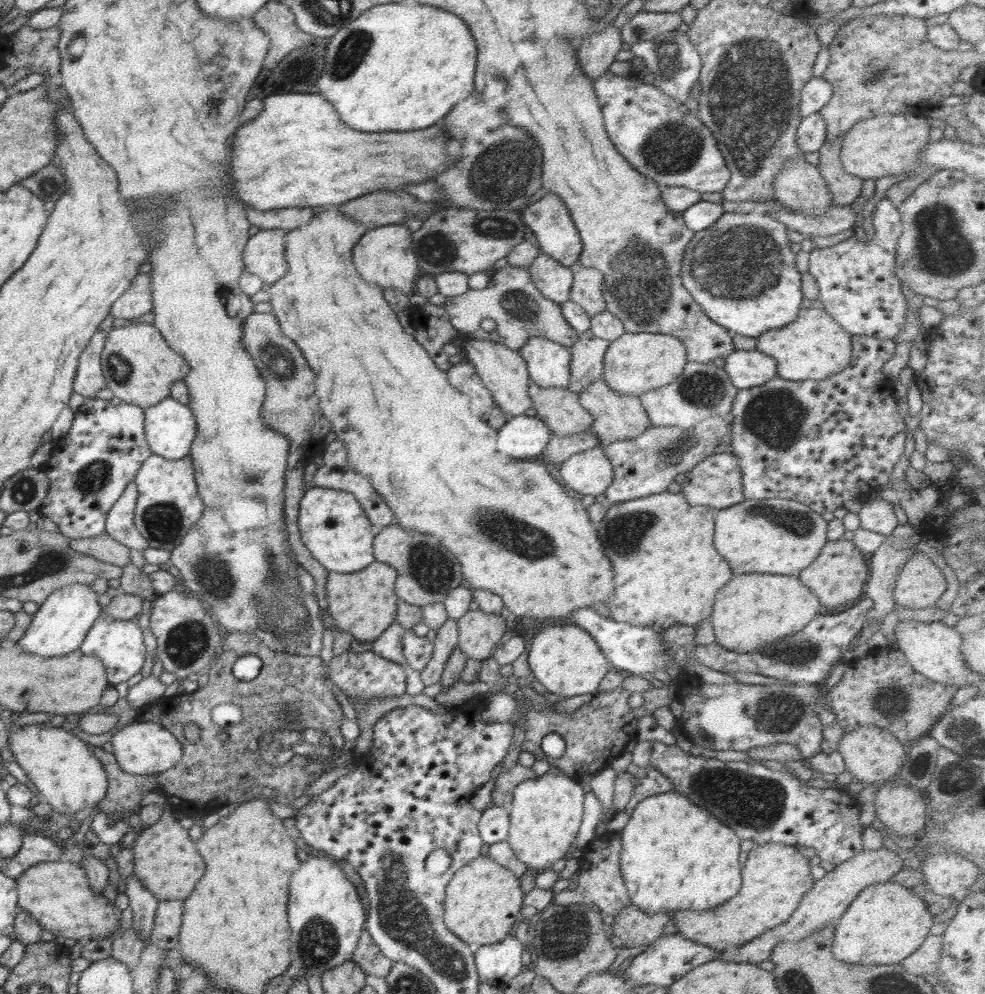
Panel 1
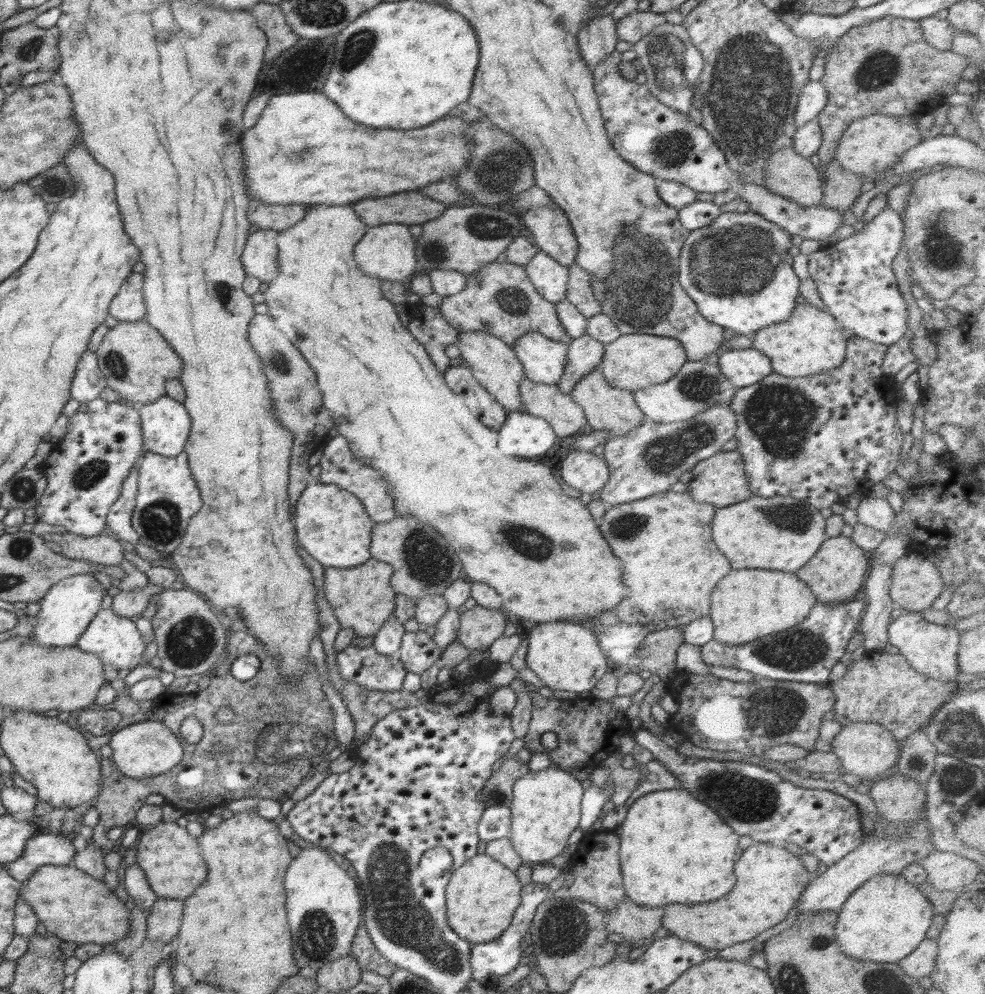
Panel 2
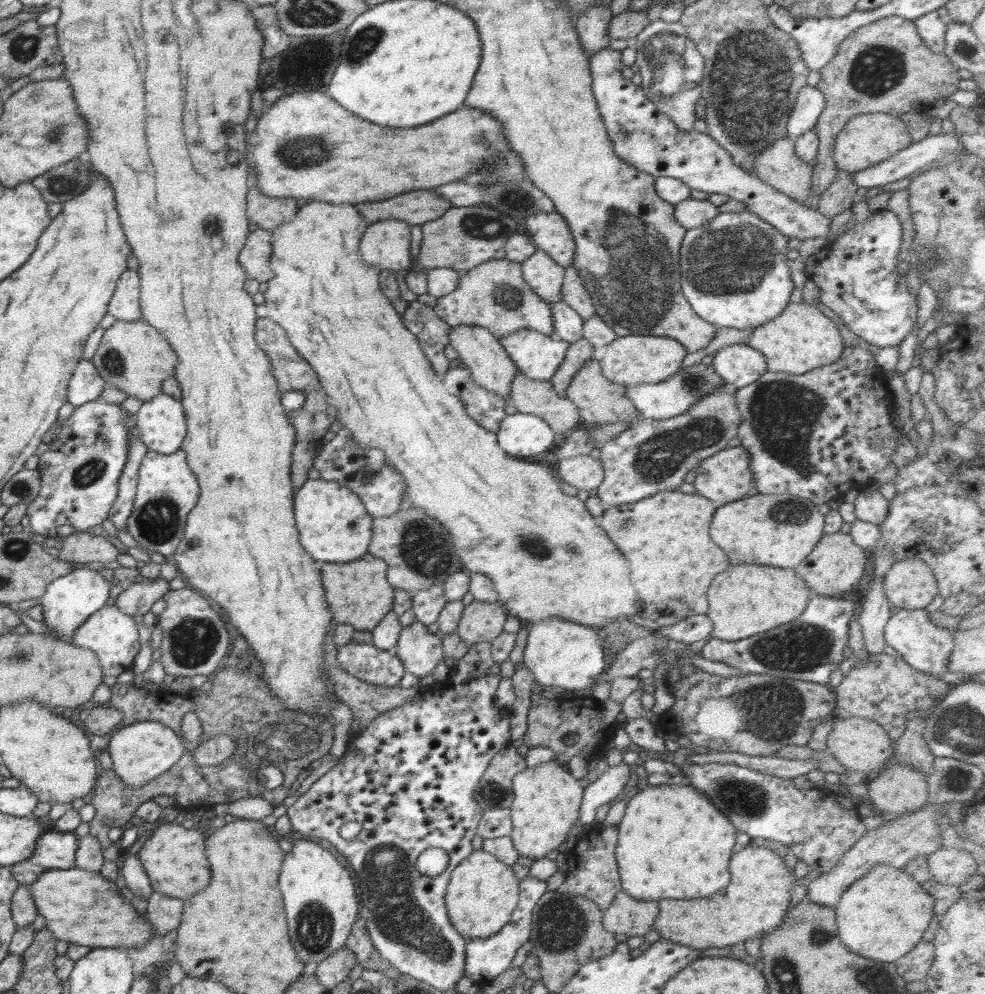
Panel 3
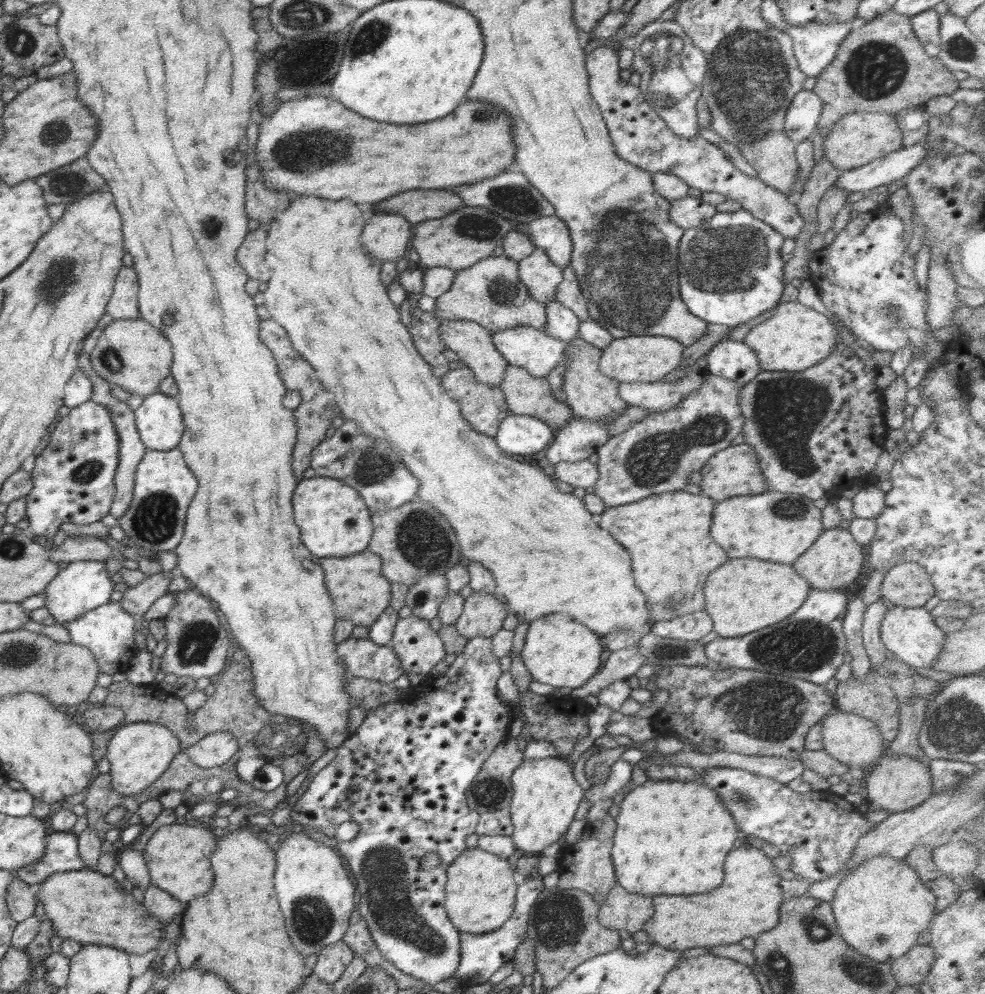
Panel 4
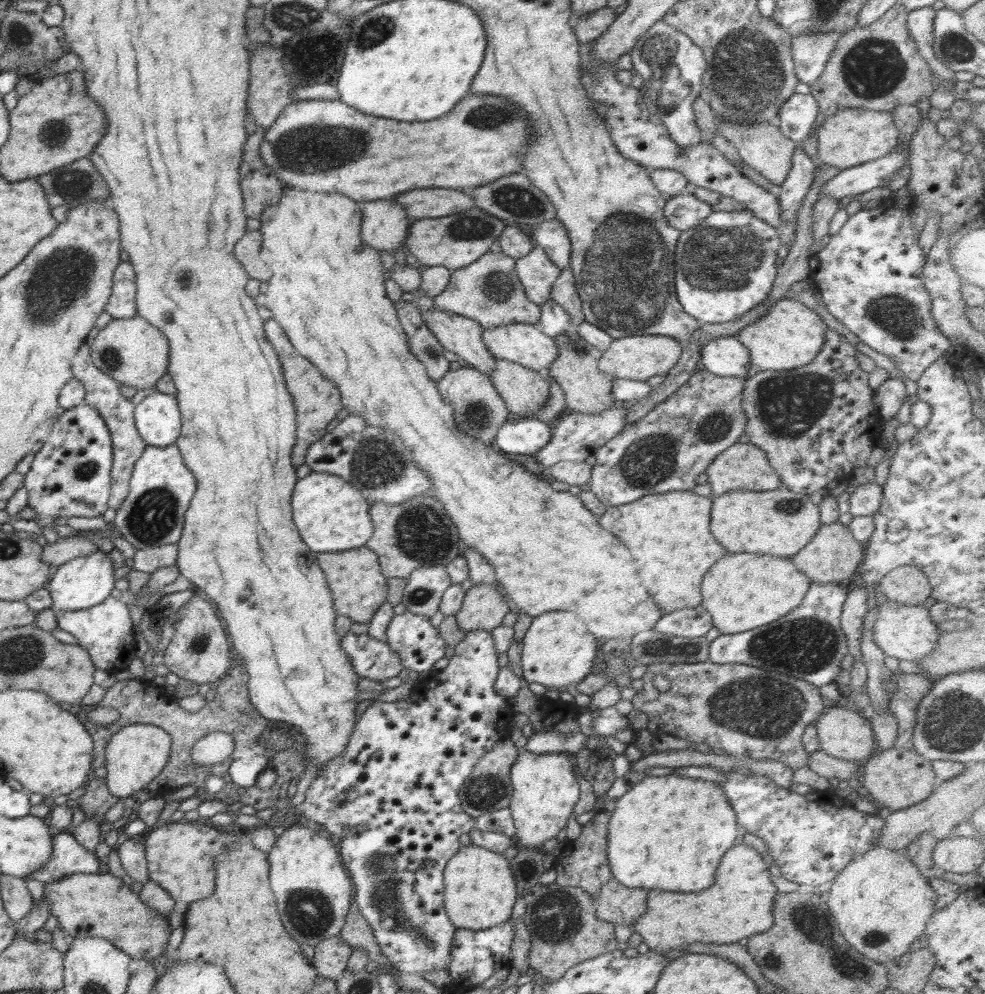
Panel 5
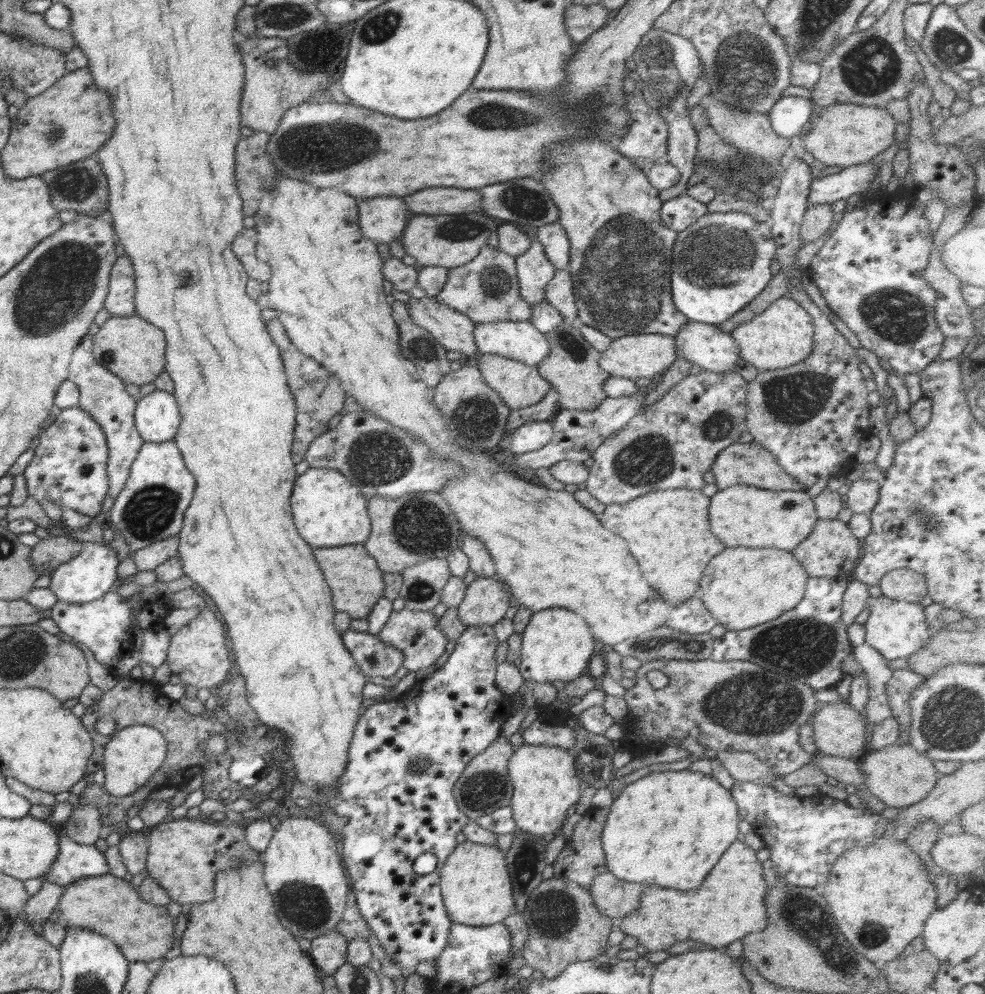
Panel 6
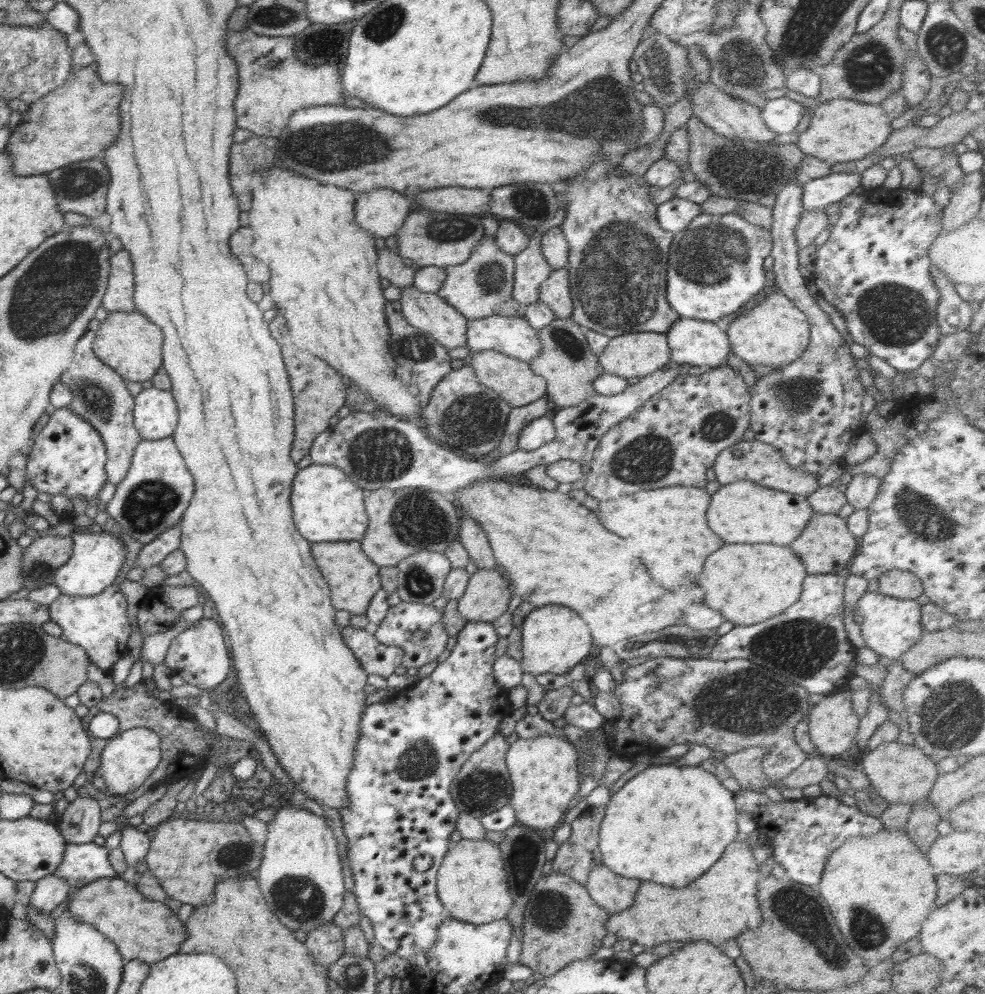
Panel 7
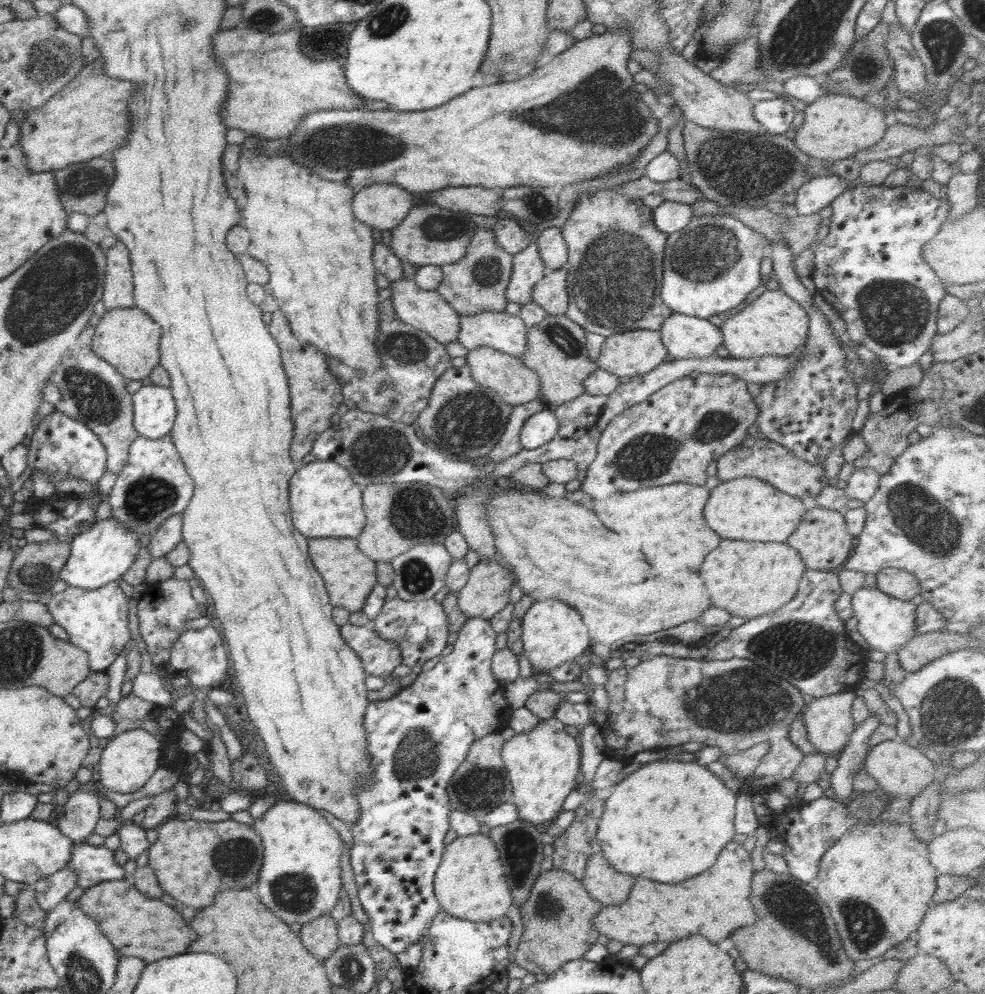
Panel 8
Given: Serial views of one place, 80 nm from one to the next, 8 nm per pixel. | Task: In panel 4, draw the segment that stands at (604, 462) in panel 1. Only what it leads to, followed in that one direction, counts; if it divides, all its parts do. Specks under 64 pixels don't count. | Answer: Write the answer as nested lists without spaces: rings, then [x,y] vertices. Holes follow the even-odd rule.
[[[587,457],[576,462],[559,462],[549,470],[552,476],[574,488],[594,486],[599,475],[597,464],[590,462]]]

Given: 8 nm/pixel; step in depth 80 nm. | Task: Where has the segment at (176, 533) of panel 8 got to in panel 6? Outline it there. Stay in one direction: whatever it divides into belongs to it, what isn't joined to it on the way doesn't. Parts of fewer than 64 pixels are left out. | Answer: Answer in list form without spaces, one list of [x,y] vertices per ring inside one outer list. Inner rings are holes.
[[[179,537],[165,538],[153,542],[146,548],[131,552],[138,571],[153,571],[162,562],[176,555],[179,549]]]

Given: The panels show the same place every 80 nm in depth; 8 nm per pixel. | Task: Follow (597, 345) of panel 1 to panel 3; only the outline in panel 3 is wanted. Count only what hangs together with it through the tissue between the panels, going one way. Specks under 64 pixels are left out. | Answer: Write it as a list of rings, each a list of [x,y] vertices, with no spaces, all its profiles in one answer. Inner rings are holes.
[[[585,338],[570,343],[558,372],[549,381],[556,394],[566,397],[568,386],[570,386],[576,372],[580,370],[580,365],[587,363],[587,360],[596,359],[598,356],[599,349],[592,346]]]

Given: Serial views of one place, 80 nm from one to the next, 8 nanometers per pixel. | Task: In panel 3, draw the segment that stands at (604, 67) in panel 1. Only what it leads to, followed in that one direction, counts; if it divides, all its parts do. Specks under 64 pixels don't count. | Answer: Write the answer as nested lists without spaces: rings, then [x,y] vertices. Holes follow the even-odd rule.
[[[606,5],[586,7],[575,16],[578,40],[588,56],[609,47],[612,38],[608,37],[608,26],[612,17]]]

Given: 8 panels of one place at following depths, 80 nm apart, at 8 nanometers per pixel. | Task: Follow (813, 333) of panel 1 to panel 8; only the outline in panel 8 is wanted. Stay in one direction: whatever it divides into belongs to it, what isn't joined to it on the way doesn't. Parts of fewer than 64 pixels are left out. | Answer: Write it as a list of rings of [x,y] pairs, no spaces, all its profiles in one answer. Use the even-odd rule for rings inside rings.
[[[780,289],[764,292],[744,310],[728,317],[720,326],[723,345],[732,357],[758,358],[761,356],[791,355],[806,344],[809,339],[808,313]]]

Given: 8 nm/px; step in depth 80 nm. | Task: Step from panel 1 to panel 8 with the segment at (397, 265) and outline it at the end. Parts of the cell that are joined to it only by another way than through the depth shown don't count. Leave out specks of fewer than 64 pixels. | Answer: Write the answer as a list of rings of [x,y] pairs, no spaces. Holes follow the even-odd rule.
[[[372,184],[354,196],[354,216],[380,232],[398,226],[412,208],[412,194],[394,184]]]

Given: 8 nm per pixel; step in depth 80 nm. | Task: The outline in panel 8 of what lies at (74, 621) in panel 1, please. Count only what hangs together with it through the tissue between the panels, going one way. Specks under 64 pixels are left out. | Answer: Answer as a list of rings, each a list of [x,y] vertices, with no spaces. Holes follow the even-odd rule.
[[[116,517],[95,521],[88,531],[78,533],[73,538],[70,556],[58,578],[68,583],[70,587],[81,589],[97,589],[104,584],[118,581],[136,560],[140,539]]]

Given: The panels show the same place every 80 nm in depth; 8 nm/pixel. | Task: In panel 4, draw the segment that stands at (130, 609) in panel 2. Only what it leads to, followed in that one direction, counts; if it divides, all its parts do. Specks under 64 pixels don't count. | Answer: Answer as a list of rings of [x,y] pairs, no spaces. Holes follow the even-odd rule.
[[[158,573],[146,577],[140,584],[128,587],[119,603],[128,614],[140,618],[155,600],[168,592],[168,585],[175,573]]]

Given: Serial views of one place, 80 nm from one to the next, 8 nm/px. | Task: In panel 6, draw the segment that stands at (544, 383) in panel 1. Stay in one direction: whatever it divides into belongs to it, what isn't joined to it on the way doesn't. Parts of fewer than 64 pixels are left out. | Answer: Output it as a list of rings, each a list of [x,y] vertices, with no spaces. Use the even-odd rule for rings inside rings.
[[[530,321],[475,323],[475,345],[481,354],[495,354],[537,367],[549,353],[549,342]]]

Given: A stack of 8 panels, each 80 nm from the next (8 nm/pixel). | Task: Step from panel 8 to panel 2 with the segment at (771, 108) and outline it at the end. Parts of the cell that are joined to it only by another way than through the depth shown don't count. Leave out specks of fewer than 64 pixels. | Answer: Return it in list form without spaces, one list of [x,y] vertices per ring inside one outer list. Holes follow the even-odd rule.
[[[809,80],[801,88],[795,112],[795,127],[798,129],[815,120],[828,102],[828,93],[820,81]]]

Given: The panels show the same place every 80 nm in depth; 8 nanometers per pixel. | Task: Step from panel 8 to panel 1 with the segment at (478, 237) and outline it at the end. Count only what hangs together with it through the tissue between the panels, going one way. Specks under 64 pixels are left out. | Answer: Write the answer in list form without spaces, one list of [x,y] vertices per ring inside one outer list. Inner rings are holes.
[[[507,264],[494,270],[493,275],[484,289],[468,289],[464,294],[449,297],[443,307],[448,311],[452,326],[465,337],[474,336],[480,340],[503,344],[505,347],[518,351],[532,337],[544,337],[565,347],[572,346],[579,337],[565,319],[560,303],[546,298],[535,288],[526,268]],[[492,318],[496,329],[487,332],[480,327],[482,320]]]

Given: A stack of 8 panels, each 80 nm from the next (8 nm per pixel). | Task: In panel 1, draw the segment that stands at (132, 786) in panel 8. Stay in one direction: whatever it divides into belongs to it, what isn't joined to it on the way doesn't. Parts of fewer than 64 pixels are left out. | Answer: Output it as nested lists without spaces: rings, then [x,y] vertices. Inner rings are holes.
[[[138,721],[124,726],[111,738],[111,743],[120,768],[134,775],[156,775],[172,769],[183,755],[179,740],[157,722]]]

